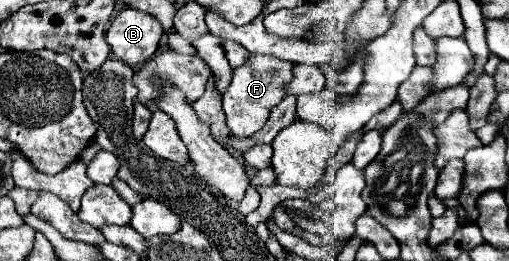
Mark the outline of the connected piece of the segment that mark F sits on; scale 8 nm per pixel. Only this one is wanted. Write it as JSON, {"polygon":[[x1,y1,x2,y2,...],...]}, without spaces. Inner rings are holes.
{"polygon":[[250,54,242,66,232,70,232,82,226,88,226,94,222,94,222,110,226,114,226,126,230,128,232,138,248,138,266,124,270,110,280,104,286,95,284,86,293,77,292,68,292,63,276,56]]}

